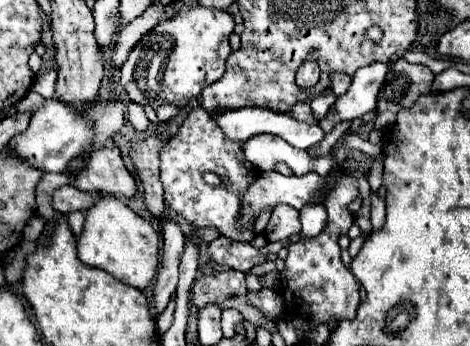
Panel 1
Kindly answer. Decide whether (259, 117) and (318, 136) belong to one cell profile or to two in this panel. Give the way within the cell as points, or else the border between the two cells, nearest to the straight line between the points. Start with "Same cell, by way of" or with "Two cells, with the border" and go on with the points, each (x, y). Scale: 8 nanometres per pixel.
Same cell, by way of (317, 136)

